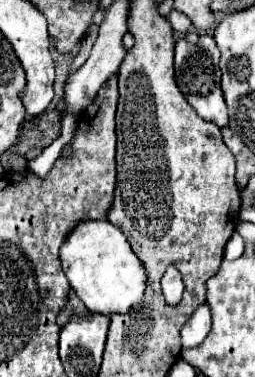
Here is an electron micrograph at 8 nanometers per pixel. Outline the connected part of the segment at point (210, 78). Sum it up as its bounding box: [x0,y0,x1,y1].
[176,33,228,127]

